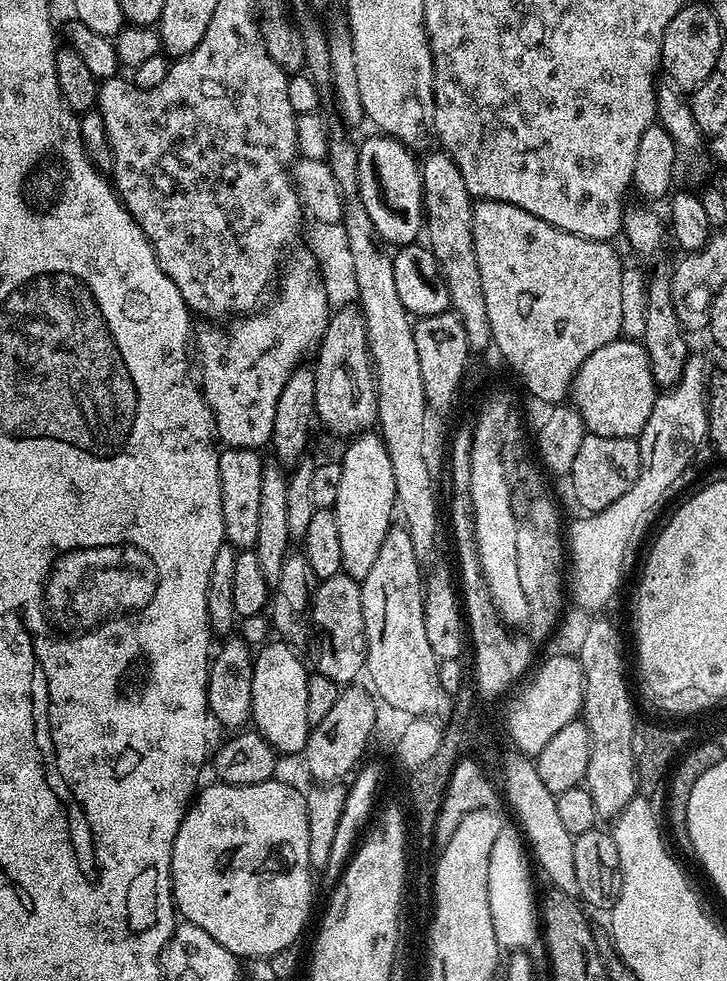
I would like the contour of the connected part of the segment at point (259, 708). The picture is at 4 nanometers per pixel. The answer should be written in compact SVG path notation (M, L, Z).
M287 642L268 644L255 653L252 662L252 714L251 723L255 731L270 742L277 753L303 753L310 725L306 718L306 682L310 675L304 669L295 647Z

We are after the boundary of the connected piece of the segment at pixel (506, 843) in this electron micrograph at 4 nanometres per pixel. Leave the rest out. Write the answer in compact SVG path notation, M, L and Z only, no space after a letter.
M501 827L498 838L494 838L494 850L490 850L488 859L488 901L490 902L490 918L494 922L494 934L501 949L528 950L538 940L538 900L532 897L532 880L528 877L530 860L526 855L526 844L521 833L515 827Z

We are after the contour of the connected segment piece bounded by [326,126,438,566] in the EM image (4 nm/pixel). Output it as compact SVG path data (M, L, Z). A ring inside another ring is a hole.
M332 126L328 133L326 162L331 167L342 194L343 218L341 225L348 236L352 251L354 273L358 286L358 307L367 328L367 346L376 377L377 425L384 440L394 471L396 508L404 518L404 527L410 534L415 557L422 566L428 566L436 556L438 512L432 486L432 469L422 456L424 416L428 411L422 370L419 369L418 350L415 349L411 317L398 299L395 289L392 256L377 242L370 214L363 205L357 186L357 154L359 147L347 138L340 126Z

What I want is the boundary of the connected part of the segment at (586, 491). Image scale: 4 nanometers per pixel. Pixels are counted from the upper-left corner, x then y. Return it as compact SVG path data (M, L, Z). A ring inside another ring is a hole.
M585 434L582 438L582 446L578 446L578 454L574 458L574 466L570 473L572 496L585 508L585 513L607 512L610 502L622 498L622 494L626 494L626 490L634 486L639 469L639 439L631 436L614 438Z

